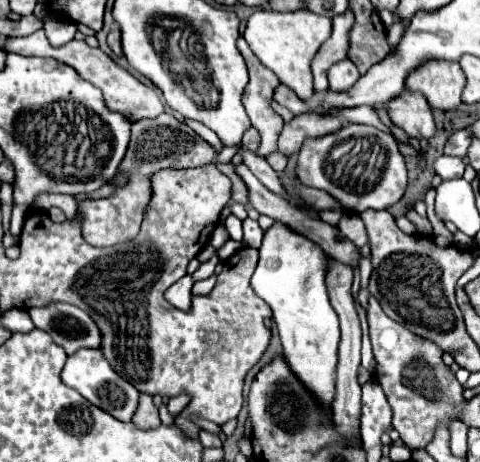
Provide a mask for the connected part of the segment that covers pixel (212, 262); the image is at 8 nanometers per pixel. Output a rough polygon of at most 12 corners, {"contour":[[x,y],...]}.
{"contour":[[215,253],[192,274],[194,282],[214,274],[220,258]]}

